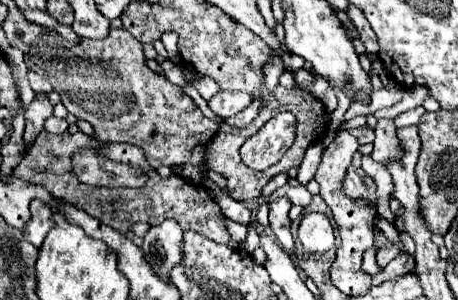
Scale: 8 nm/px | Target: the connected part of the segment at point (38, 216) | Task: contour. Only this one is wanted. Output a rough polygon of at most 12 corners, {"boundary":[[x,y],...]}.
{"boundary":[[31,201],[23,235],[41,247],[55,225],[49,205]]}

